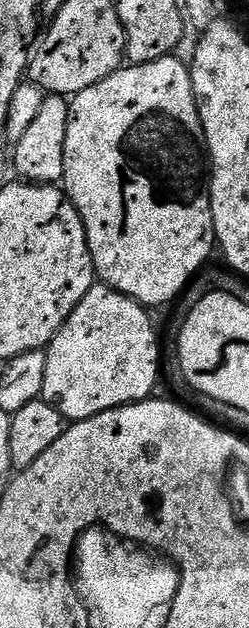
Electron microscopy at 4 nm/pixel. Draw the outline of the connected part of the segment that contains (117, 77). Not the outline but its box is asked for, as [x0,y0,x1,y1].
[61,56,216,308]

